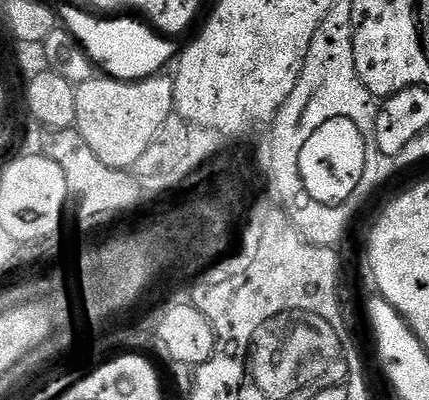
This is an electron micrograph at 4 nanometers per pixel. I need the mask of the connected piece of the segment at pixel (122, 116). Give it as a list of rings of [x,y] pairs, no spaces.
[[[166,74],[143,80],[105,79],[95,78],[77,85],[74,124],[100,162],[130,170],[136,158],[148,150],[152,138],[156,138],[156,130],[160,130],[174,112],[174,81]]]

